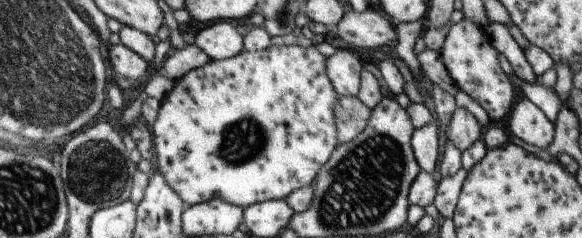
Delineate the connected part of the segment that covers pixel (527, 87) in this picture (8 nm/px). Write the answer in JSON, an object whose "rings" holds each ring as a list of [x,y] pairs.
{"rings":[[[499,54],[499,64],[501,64],[503,72],[509,76],[509,80],[511,80],[514,86],[520,86],[525,97],[529,98],[535,106],[539,106],[547,114],[547,118],[553,122],[553,126],[556,126],[557,118],[564,103],[561,102],[559,94],[555,92],[554,88],[548,88],[540,83],[530,84],[523,81],[515,75],[507,58],[502,54]]]}

